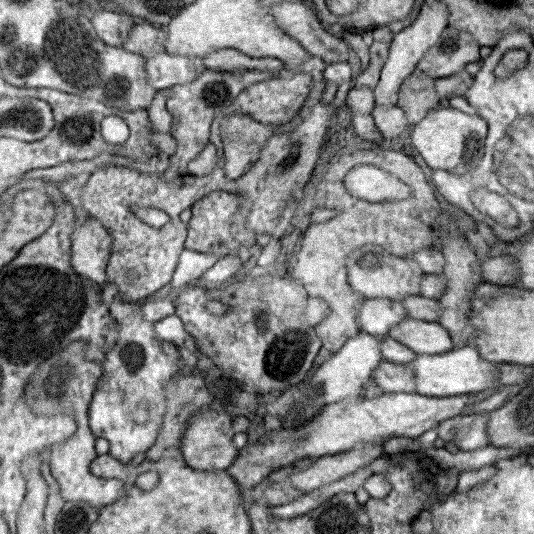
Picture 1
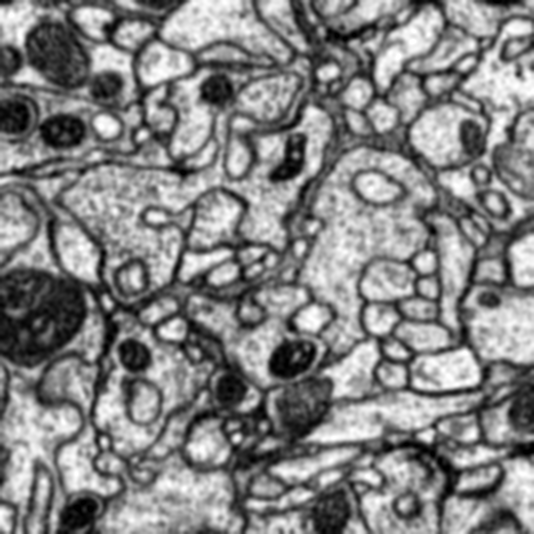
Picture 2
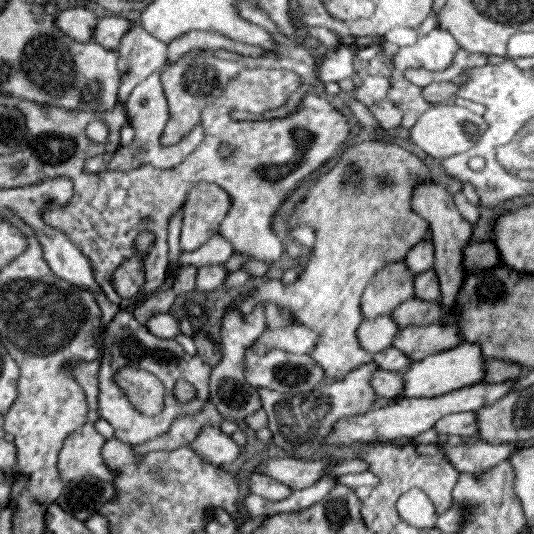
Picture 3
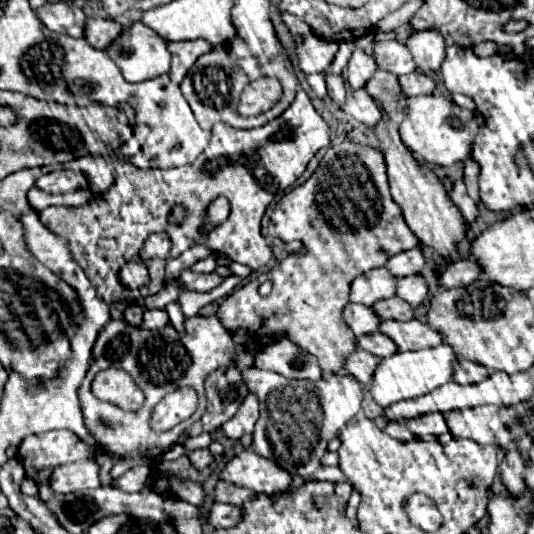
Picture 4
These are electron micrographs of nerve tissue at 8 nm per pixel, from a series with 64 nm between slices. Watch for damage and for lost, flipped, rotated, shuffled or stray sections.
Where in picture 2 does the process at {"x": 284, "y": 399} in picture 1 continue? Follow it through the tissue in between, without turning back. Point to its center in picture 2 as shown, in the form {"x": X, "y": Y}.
{"x": 293, "y": 409}

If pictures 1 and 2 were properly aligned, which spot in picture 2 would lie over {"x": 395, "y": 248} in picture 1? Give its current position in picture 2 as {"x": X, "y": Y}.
{"x": 402, "y": 252}

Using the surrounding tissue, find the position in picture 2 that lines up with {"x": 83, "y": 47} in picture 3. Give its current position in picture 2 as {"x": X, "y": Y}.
{"x": 90, "y": 44}

